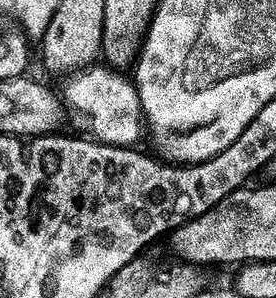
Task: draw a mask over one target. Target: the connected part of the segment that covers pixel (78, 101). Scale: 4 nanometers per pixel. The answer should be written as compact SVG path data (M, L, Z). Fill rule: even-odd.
M92 66L72 75L66 82L66 105L87 116L92 137L102 145L128 149L138 145L145 122L141 113L141 98L136 85L122 73L107 66ZM101 67L101 68L99 68Z

